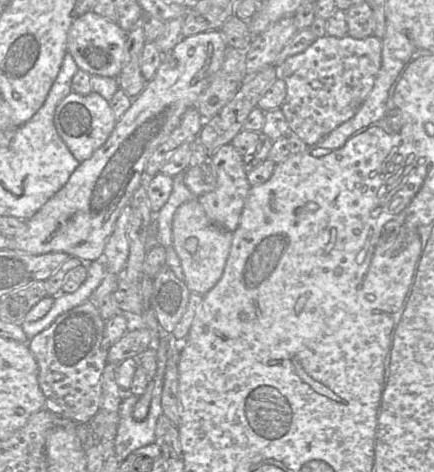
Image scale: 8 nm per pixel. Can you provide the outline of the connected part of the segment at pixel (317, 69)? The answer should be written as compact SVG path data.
M325 35L305 51L288 57L278 71L279 78L286 84L286 96L280 109L291 133L310 147L352 118L372 91L382 58L383 41L374 35L362 39Z

